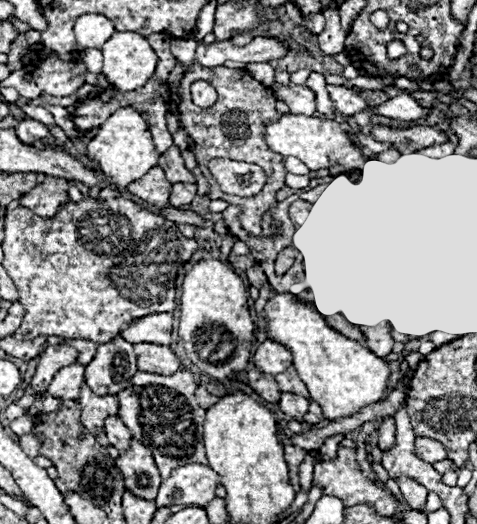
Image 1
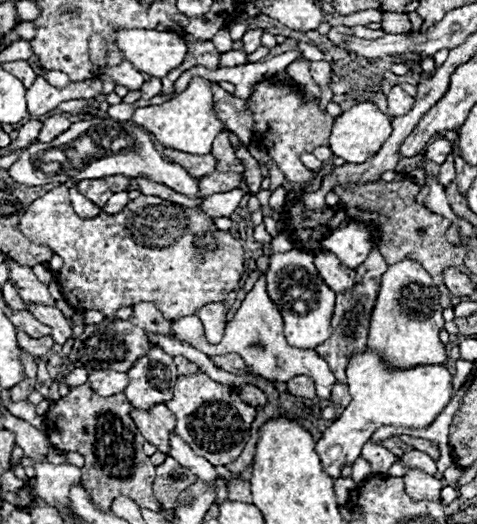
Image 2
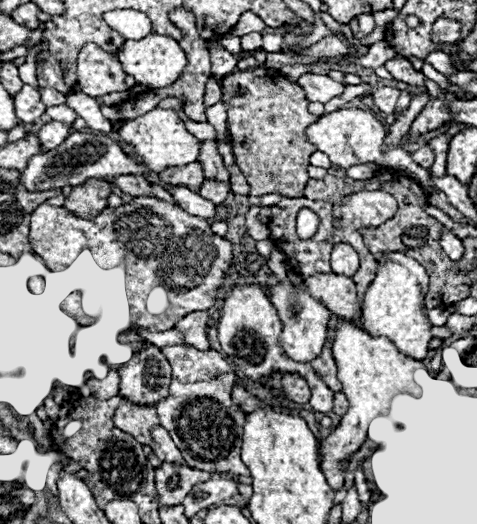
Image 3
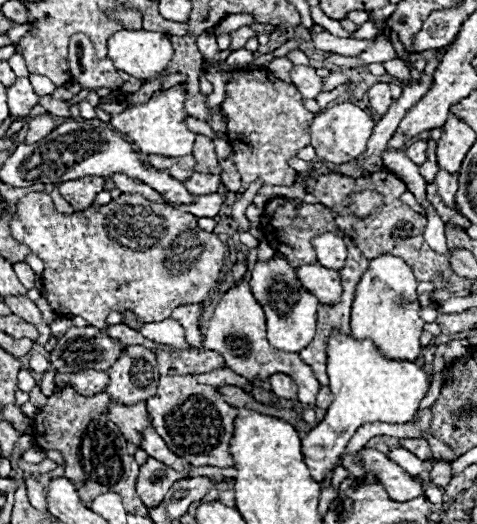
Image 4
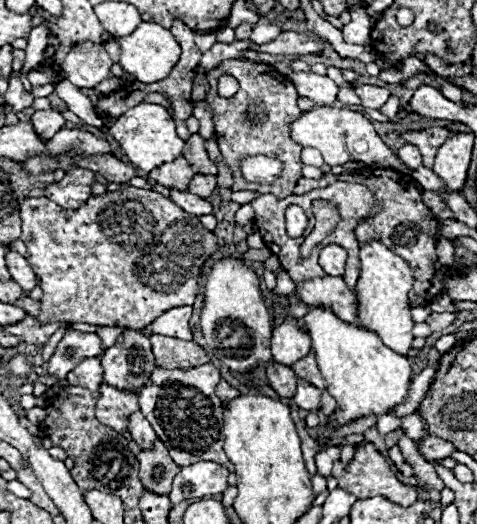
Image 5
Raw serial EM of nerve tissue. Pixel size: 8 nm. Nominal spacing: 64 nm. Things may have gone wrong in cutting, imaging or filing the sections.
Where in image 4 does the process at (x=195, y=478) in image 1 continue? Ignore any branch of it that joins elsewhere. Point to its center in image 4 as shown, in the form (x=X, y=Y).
(x=191, y=490)

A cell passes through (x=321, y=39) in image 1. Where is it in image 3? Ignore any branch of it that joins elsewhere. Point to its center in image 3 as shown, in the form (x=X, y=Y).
(x=367, y=22)

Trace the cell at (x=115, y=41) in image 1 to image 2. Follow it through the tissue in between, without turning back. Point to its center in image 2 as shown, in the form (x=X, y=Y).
(x=154, y=51)

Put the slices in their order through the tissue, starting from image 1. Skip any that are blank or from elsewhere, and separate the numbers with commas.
1, 5, 3, 4, 2

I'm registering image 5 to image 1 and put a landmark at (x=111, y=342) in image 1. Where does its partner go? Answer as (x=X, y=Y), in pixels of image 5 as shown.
(x=128, y=332)

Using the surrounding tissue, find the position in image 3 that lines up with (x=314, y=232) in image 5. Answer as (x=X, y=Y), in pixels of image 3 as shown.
(x=326, y=236)

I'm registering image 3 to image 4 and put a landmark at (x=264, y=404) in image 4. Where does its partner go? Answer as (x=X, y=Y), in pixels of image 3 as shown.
(x=279, y=409)

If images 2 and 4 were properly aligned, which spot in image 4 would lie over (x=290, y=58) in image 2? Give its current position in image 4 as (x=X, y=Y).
(x=271, y=58)

